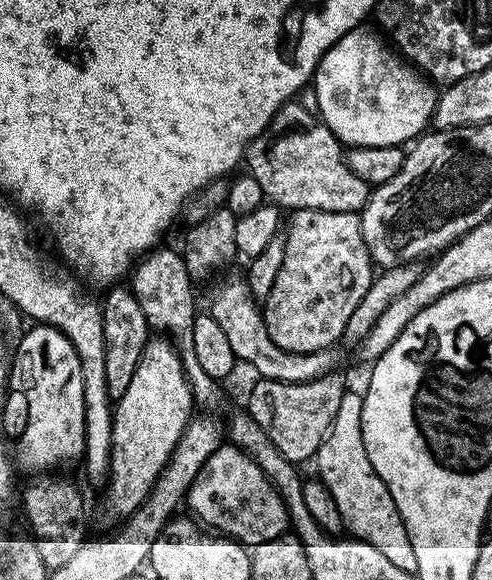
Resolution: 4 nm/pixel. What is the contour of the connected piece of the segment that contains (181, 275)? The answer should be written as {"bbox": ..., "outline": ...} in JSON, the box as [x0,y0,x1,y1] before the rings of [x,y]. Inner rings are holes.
{"bbox":[131,247,222,410],"outline":[[[154,247],[136,261],[131,272],[131,277],[133,276],[131,291],[142,307],[143,316],[147,318],[150,329],[162,337],[172,339],[181,359],[189,389],[193,392],[194,405],[201,410],[213,410],[209,408],[215,407],[220,402],[222,385],[209,377],[203,371],[203,366],[199,366],[199,358],[195,358],[193,323],[199,315],[197,300],[193,297],[195,281],[189,277],[184,255],[178,249],[176,252],[173,248],[161,247]]]}

